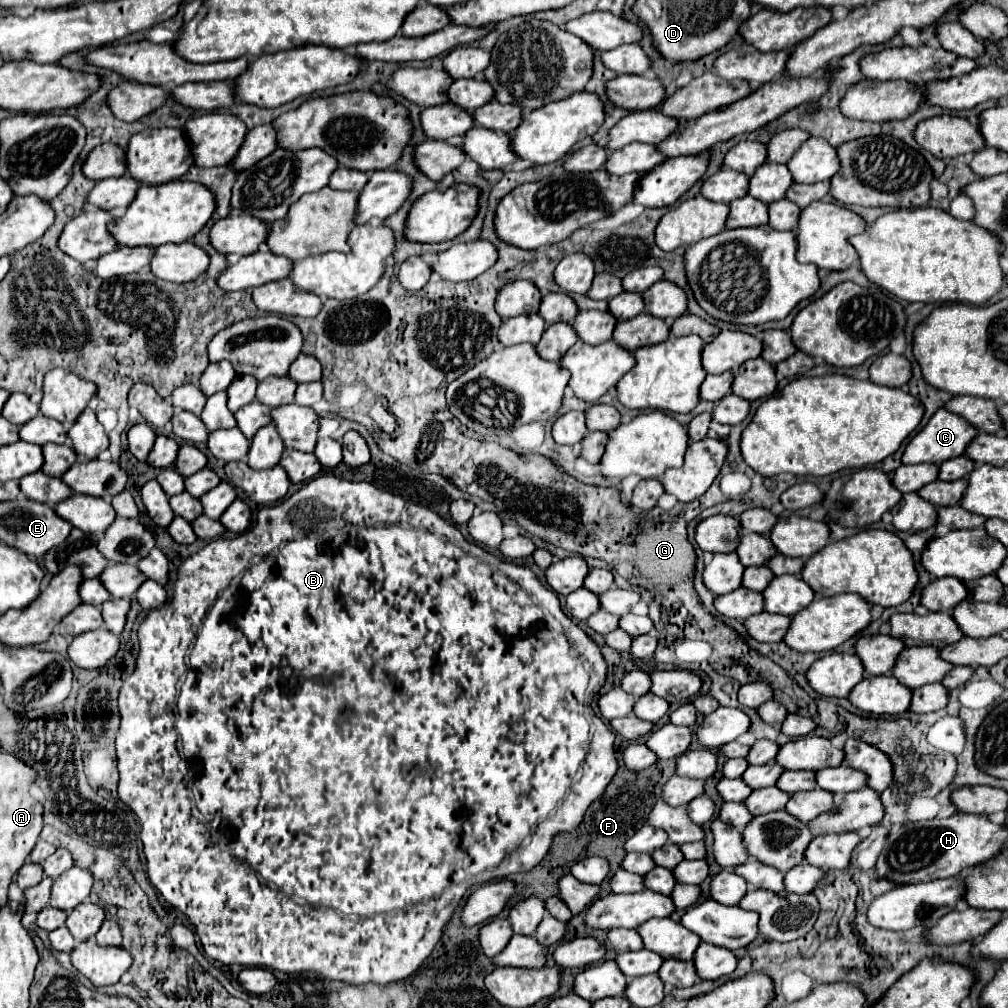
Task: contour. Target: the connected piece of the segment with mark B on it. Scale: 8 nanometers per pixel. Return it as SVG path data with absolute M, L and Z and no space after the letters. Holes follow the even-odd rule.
M317 476L287 500L262 507L255 524L233 540L217 538L189 556L177 568L171 602L151 610L145 618L147 626L137 630L137 668L123 682L119 692L121 728L115 740L121 776L119 798L139 816L151 884L161 892L167 904L191 920L209 958L227 966L263 966L286 974L316 972L347 984L391 984L419 970L439 942L443 926L469 886L515 872L527 872L537 866L545 858L551 838L557 832L569 832L579 826L587 806L603 794L615 776L615 736L601 720L592 720L597 716L591 708L586 708L586 694L597 693L595 688L604 684L596 682L597 678L605 682L607 664L599 646L561 610L557 594L543 586L529 568L515 566L473 546L453 524L441 520L433 510L415 506L369 482ZM403 526L415 526L421 528L421 532ZM515 582L527 594L523 594ZM449 634L453 640L445 642ZM193 640L195 644L189 656L191 668L179 692L179 716L175 718L176 685L181 674L185 674L185 654ZM583 667L589 667L592 672L588 689L587 670ZM193 800L211 840L199 840L199 816L193 814ZM531 828L535 828L531 842L519 846L531 834Z

